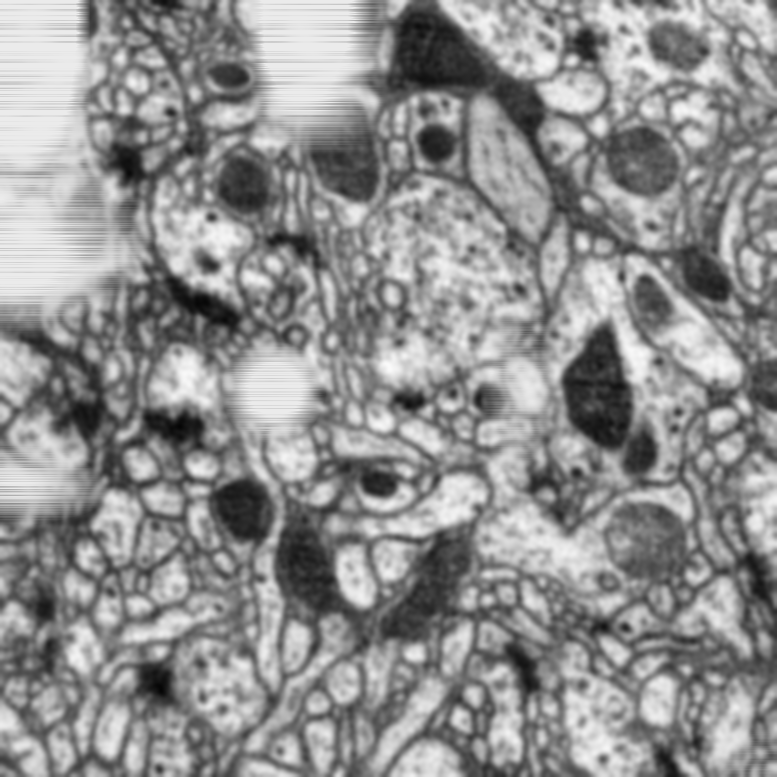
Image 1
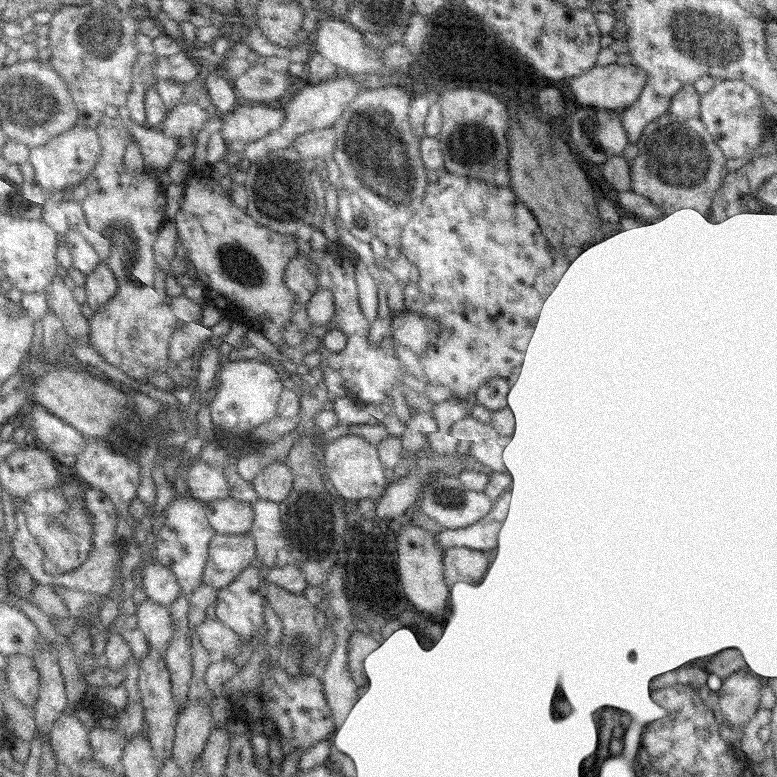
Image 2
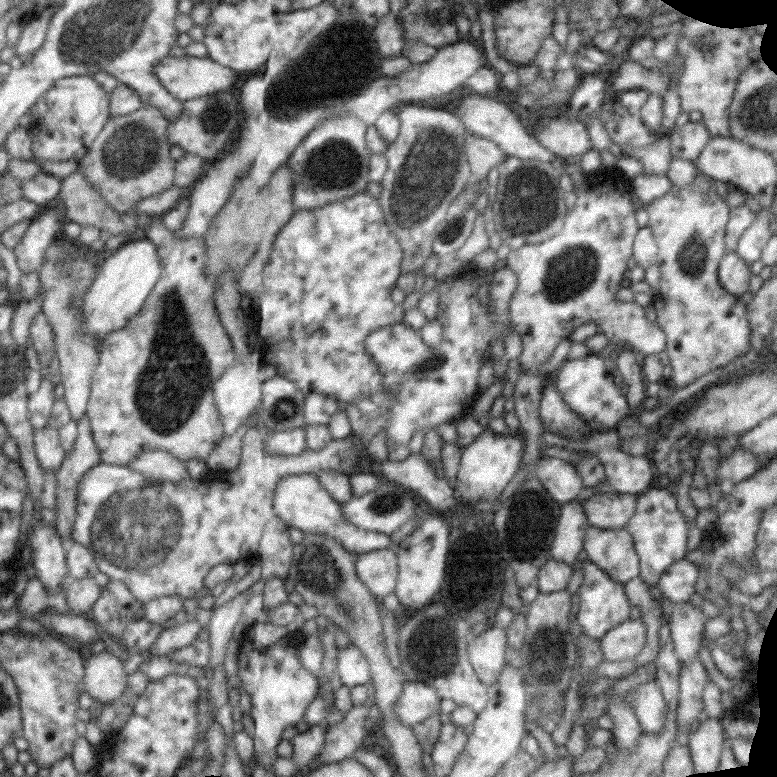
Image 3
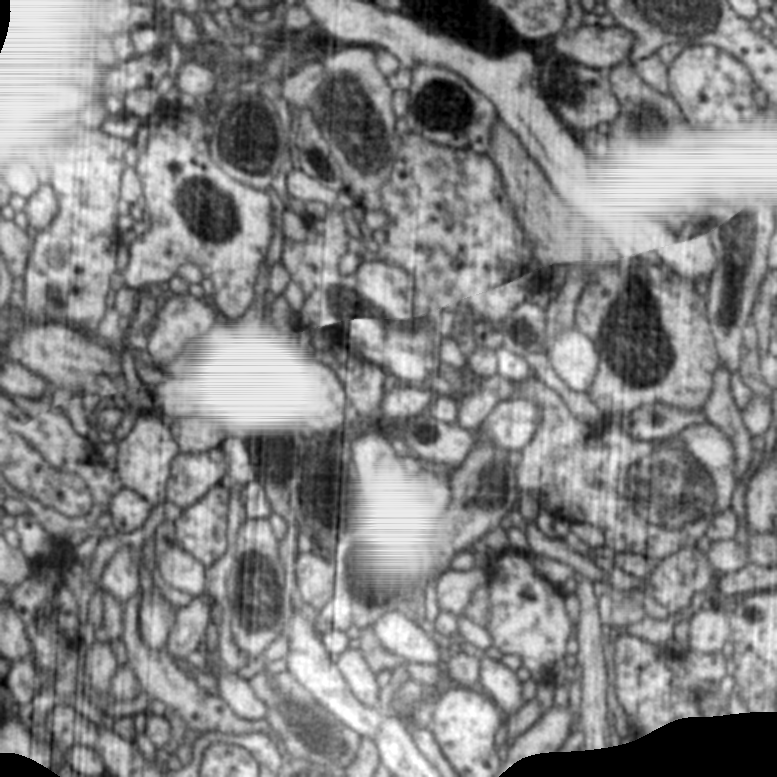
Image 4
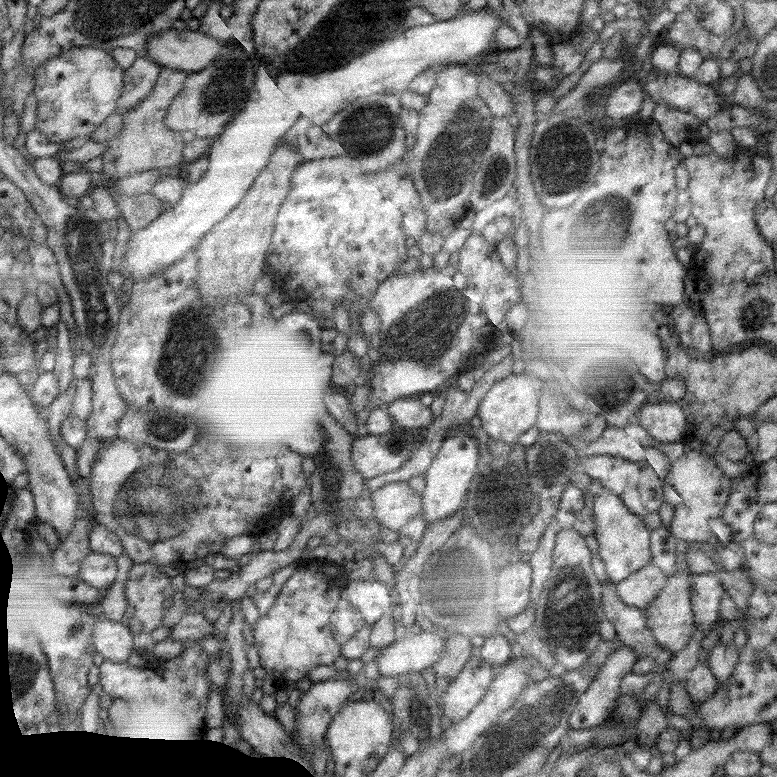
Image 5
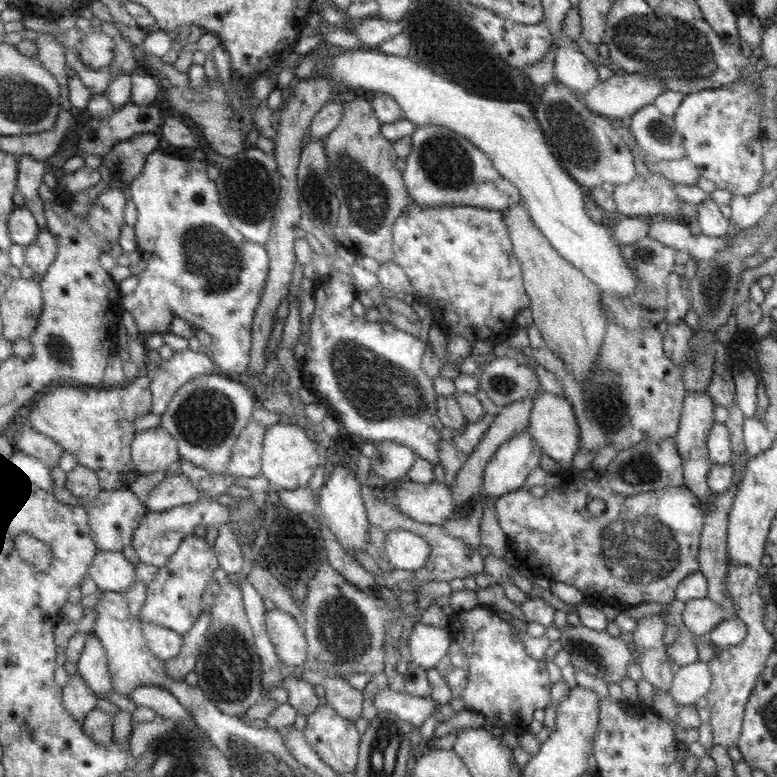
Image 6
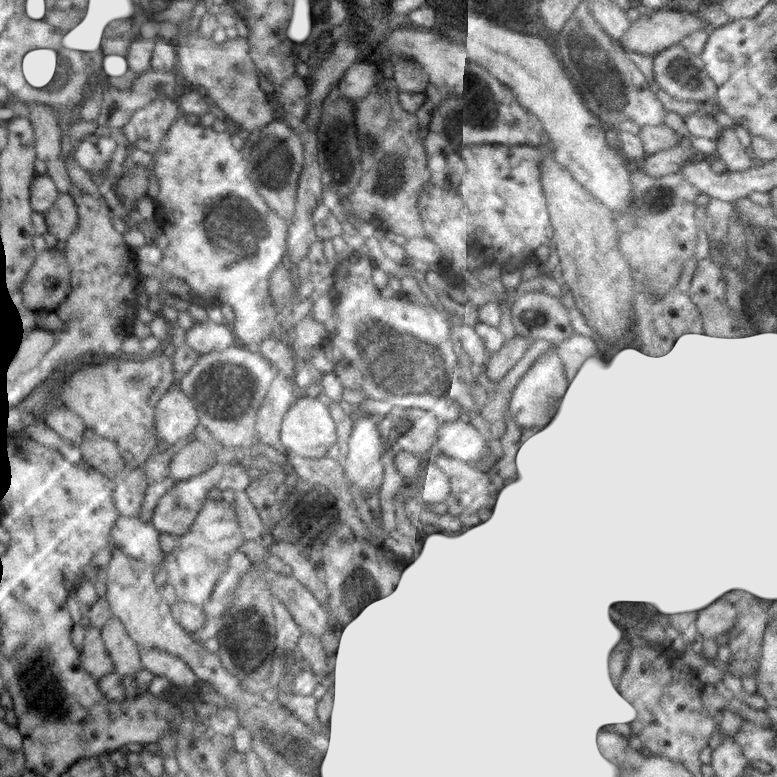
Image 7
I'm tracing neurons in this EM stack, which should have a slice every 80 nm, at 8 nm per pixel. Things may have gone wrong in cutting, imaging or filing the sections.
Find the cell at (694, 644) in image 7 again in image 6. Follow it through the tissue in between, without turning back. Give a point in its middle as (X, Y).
(655, 666)

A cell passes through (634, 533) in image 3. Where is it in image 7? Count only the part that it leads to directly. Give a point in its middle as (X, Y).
(131, 490)

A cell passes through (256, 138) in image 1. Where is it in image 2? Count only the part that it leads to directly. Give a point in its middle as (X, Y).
(316, 143)

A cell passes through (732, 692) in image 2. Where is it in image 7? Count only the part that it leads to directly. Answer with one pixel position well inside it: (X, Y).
(715, 619)

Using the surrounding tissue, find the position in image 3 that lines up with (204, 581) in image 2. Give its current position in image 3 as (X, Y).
(639, 576)

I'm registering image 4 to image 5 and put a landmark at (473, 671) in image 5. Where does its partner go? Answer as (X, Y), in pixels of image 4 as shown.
(355, 661)

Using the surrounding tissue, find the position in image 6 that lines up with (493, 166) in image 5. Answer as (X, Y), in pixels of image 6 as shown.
(318, 195)

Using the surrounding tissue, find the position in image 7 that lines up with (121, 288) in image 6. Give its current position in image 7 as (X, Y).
(141, 256)

